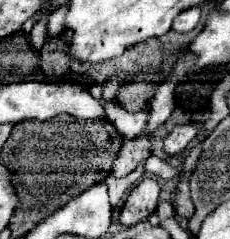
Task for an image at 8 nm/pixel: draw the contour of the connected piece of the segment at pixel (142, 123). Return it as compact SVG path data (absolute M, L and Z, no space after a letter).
M97 84L89 86L89 94L103 106L105 116L115 124L115 128L121 134L127 134L127 138L137 138L143 130L147 130L150 115L149 109L139 112L128 112L119 105L117 100L105 100L103 98L103 90Z

